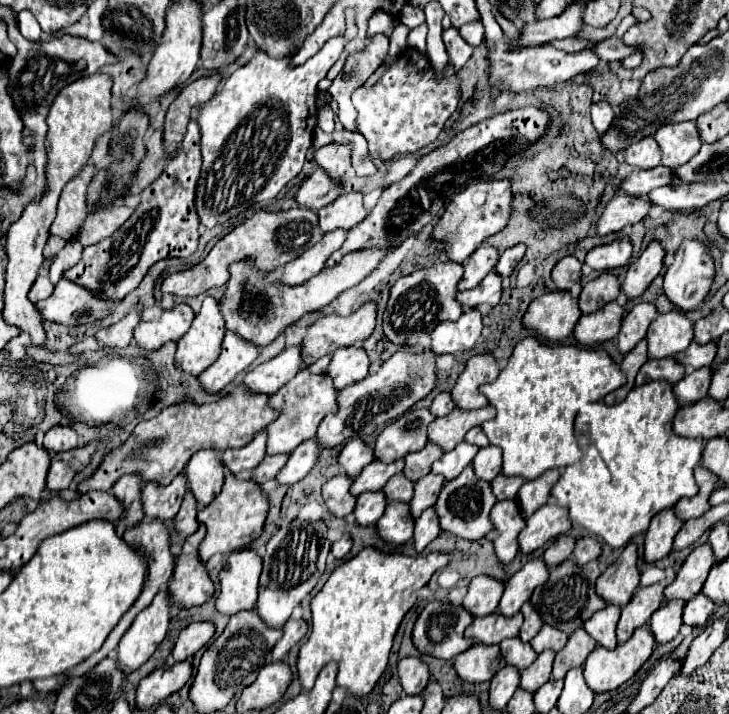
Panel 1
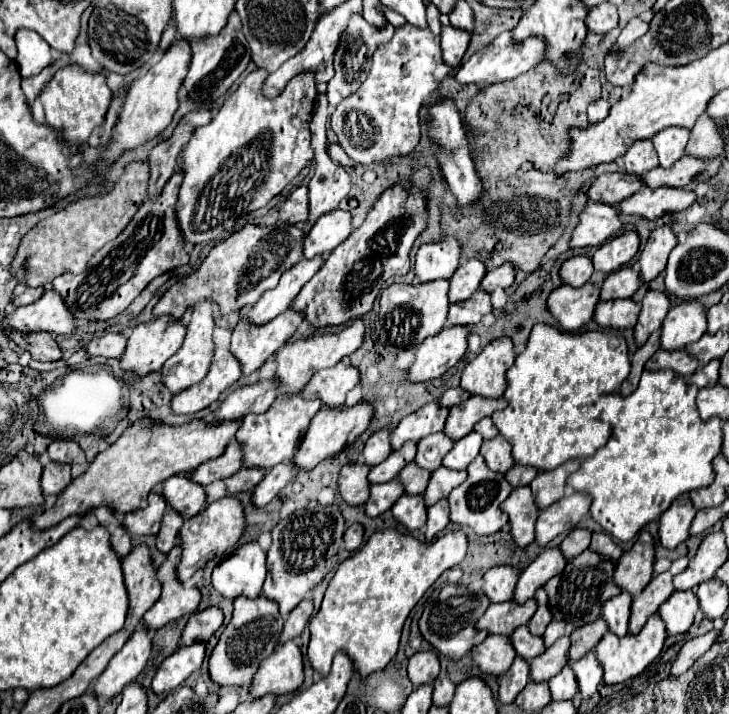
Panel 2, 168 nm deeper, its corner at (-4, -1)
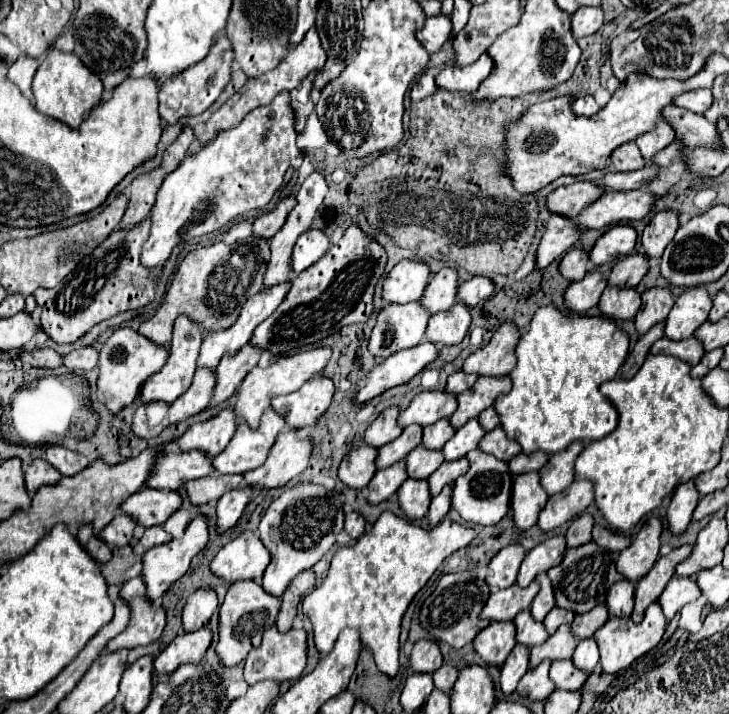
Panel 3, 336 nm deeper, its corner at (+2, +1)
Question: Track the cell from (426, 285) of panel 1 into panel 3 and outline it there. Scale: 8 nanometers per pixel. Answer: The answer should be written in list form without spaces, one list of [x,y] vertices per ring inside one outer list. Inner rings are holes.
[[[417,303],[385,307],[373,327],[369,339],[369,353],[373,357],[389,357],[395,351],[415,347],[425,337],[429,313]]]

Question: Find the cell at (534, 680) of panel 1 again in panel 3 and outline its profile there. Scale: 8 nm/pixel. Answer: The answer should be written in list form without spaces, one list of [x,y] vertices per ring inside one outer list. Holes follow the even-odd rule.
[[[563,623],[543,645],[531,649],[531,667],[537,667],[543,659],[571,659],[579,639],[571,633],[571,627]]]

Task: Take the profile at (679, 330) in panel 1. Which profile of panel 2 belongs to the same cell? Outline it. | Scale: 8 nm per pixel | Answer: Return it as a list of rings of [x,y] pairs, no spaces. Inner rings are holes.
[[[683,301],[681,305],[673,307],[667,313],[661,325],[661,349],[665,351],[685,349],[685,345],[699,341],[705,331],[707,331],[707,319],[701,303]]]

